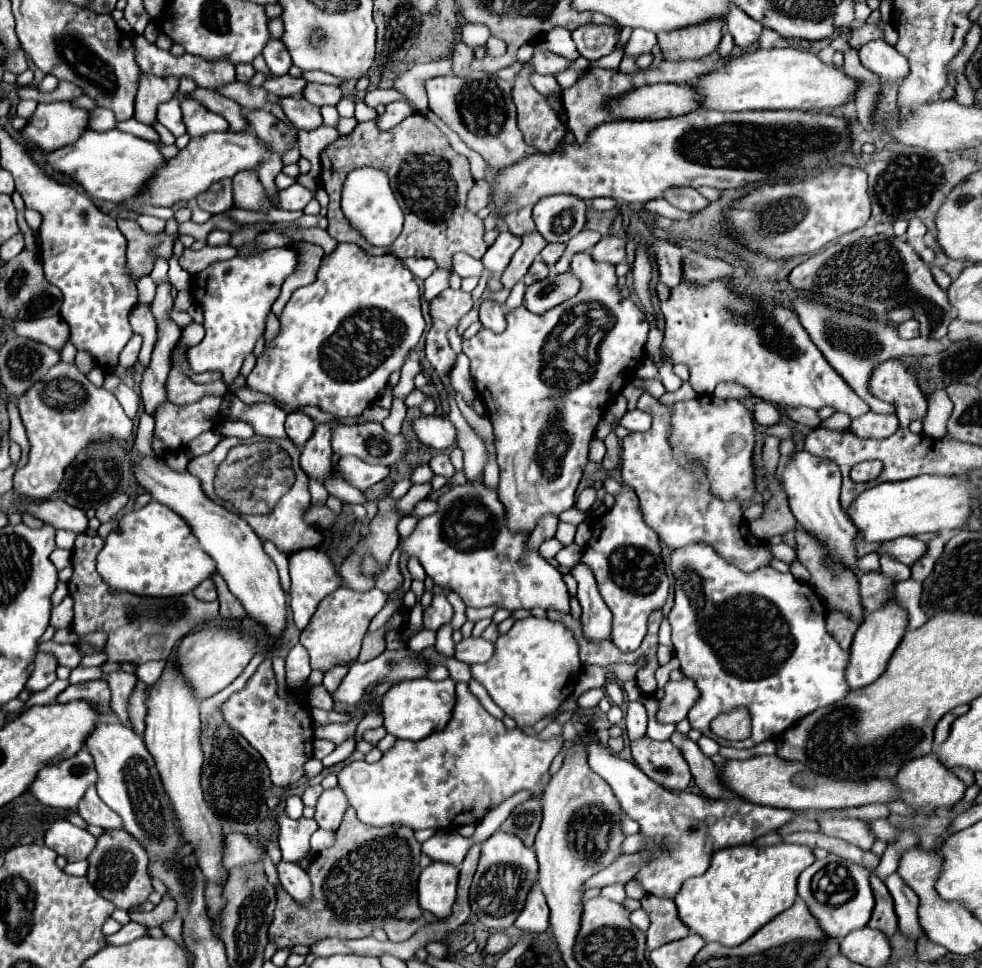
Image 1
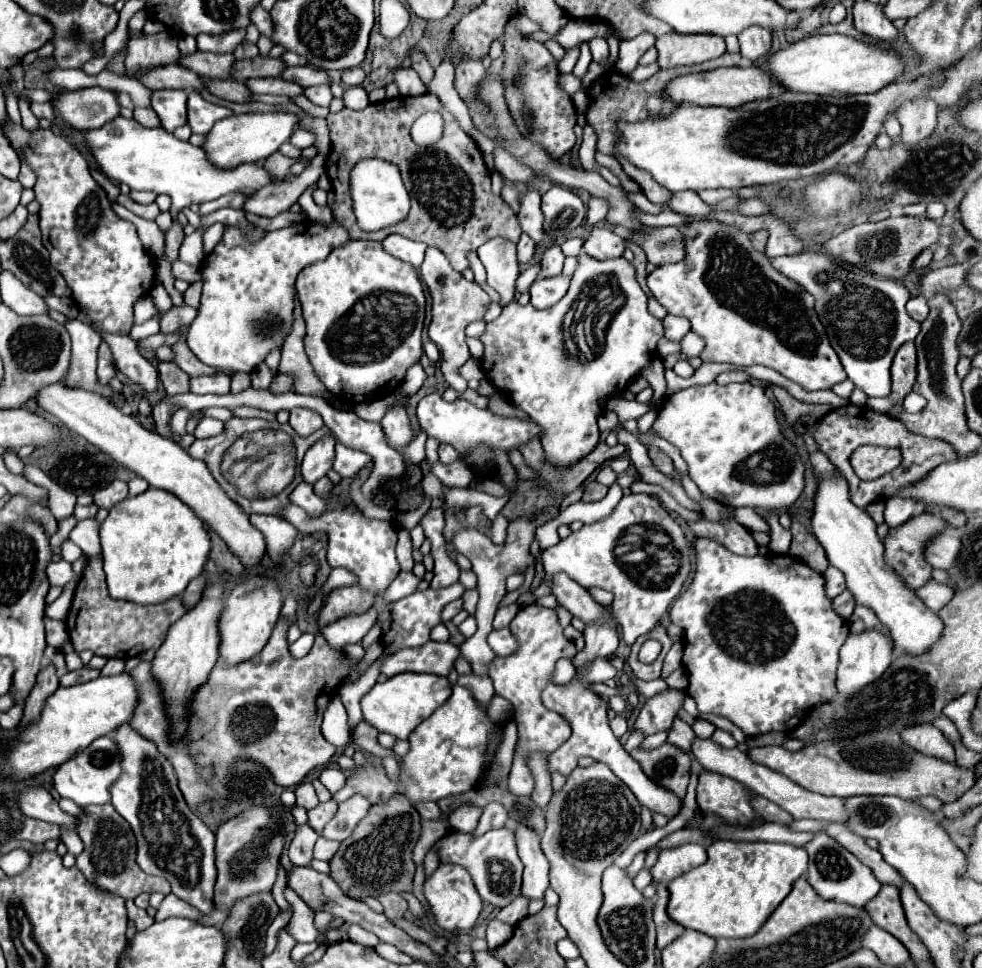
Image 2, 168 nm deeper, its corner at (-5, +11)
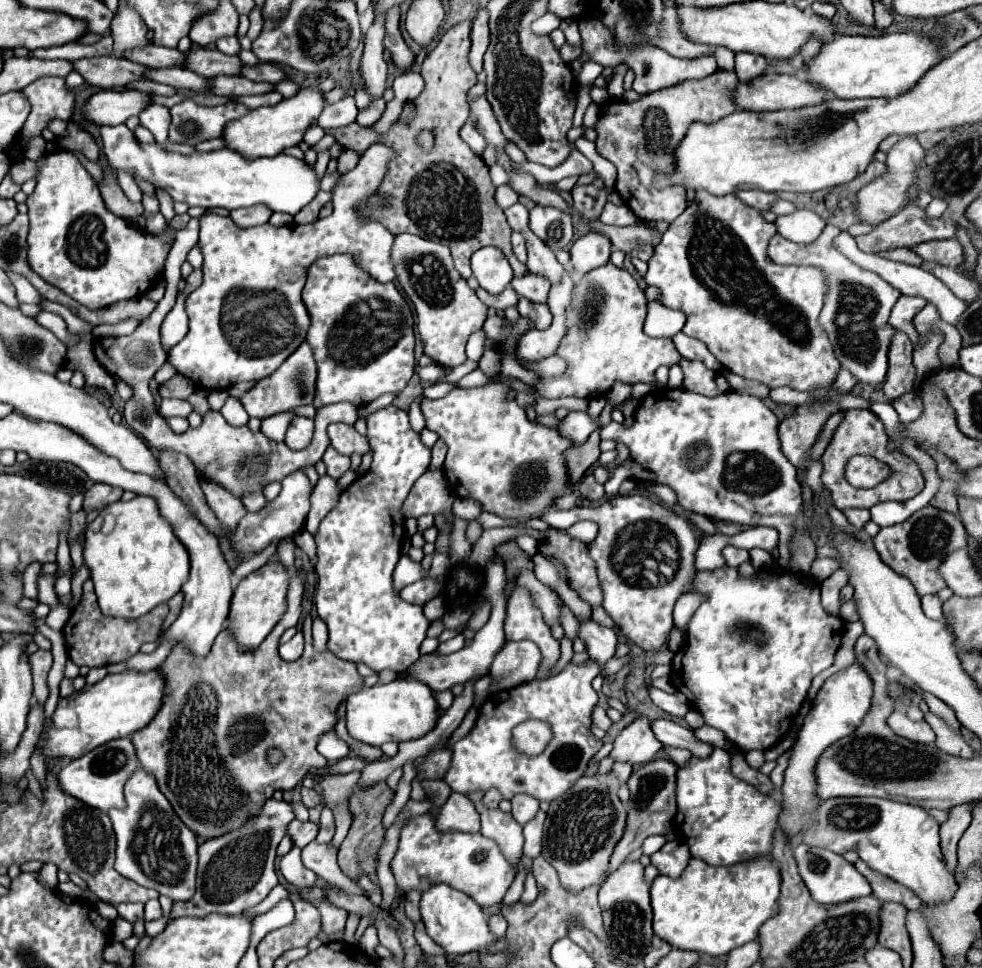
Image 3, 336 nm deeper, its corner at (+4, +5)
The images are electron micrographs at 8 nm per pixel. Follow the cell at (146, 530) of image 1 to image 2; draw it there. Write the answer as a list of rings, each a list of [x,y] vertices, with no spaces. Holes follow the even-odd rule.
[[[149,487],[137,497],[127,497],[119,505],[111,507],[109,517],[101,525],[101,549],[109,595],[113,599],[125,599],[139,605],[163,603],[181,595],[189,581],[205,571],[211,547],[211,537],[203,521],[173,493]]]

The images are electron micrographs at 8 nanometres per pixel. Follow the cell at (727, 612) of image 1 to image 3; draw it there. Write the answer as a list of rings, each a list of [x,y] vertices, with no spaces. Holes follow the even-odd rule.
[[[722,567],[722,569],[716,569],[716,571],[698,571],[696,575],[696,593],[704,593],[708,599],[698,607],[698,611],[694,613],[694,617],[690,619],[688,623],[688,631],[686,631],[686,643],[684,647],[674,655],[672,659],[672,673],[670,675],[670,681],[672,685],[682,691],[690,705],[694,709],[698,709],[704,719],[706,719],[706,725],[712,725],[716,729],[720,729],[728,741],[732,741],[740,751],[752,751],[752,749],[760,749],[760,751],[766,751],[768,747],[772,747],[776,741],[780,741],[790,725],[792,725],[792,719],[796,717],[802,701],[806,699],[806,693],[810,689],[810,683],[812,679],[828,669],[832,663],[834,663],[834,655],[840,647],[840,631],[842,631],[842,621],[838,617],[832,617],[828,615],[822,605],[820,605],[820,587],[816,583],[812,583],[808,577],[800,577],[800,575],[794,575],[792,571],[782,571],[782,569],[766,569],[766,575],[764,571],[758,571],[754,577],[746,577],[744,581],[740,581],[738,577],[738,569],[734,567]]]

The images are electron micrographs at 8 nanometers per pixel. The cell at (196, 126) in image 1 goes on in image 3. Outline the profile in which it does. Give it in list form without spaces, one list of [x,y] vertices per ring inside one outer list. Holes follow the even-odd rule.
[[[186,99],[174,107],[170,107],[172,123],[170,123],[170,141],[172,143],[188,143],[196,145],[200,141],[222,137],[224,127],[240,119],[248,113],[246,105],[226,103],[216,107],[202,107],[194,103],[194,99]]]

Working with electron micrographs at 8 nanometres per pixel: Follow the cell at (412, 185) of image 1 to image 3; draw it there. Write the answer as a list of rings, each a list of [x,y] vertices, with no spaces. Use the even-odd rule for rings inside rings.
[[[464,21],[440,35],[436,45],[428,51],[420,71],[424,73],[426,81],[424,91],[414,101],[404,105],[400,119],[388,133],[382,135],[370,127],[360,127],[358,123],[328,129],[328,133],[334,135],[340,145],[358,153],[364,153],[374,143],[384,143],[396,151],[396,159],[390,161],[378,191],[380,205],[386,203],[388,207],[370,207],[370,217],[382,223],[392,235],[412,233],[420,235],[422,239],[448,245],[454,257],[454,265],[464,279],[472,275],[472,253],[486,245],[496,245],[510,261],[514,277],[522,277],[528,273],[528,269],[516,259],[512,251],[512,229],[494,199],[496,187],[490,181],[488,167],[484,159],[474,153],[460,137],[460,129],[470,113],[466,93],[476,83],[476,73],[468,63],[470,29],[472,21]],[[422,131],[430,131],[434,135],[434,147],[430,151],[422,151],[416,141]]]

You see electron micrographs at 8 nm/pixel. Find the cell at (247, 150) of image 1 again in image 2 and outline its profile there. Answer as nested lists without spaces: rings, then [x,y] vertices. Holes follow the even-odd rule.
[[[243,113],[231,115],[223,121],[217,121],[211,133],[205,135],[201,149],[207,149],[207,155],[219,169],[231,169],[231,165],[243,165],[243,161],[263,161],[273,155],[297,127],[297,117],[289,113]]]

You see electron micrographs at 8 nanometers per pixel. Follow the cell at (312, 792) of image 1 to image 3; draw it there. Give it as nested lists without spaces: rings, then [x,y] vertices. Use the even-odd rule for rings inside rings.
[[[302,787],[302,803],[304,803],[306,807],[316,807],[318,803],[322,803],[322,797],[320,797],[320,793],[318,793],[316,789],[306,789],[306,787]]]

